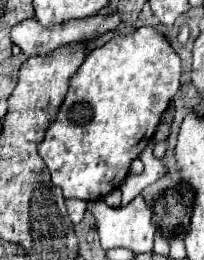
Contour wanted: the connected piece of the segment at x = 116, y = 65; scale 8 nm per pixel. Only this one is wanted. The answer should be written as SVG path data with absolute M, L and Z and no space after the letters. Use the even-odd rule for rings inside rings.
M146 26L136 28L136 30L134 30L132 34L128 34L128 36L116 36L114 40L106 42L104 46L92 50L92 52L86 56L84 64L82 64L82 66L78 68L78 72L70 78L68 94L66 94L66 98L64 98L64 102L62 102L62 106L60 106L56 118L54 118L54 122L48 126L44 140L38 144L38 154L40 154L40 158L44 160L46 168L50 170L52 184L58 186L58 188L64 192L64 198L76 198L76 200L86 200L86 202L88 202L88 200L98 200L100 196L106 196L108 192L112 192L114 188L118 188L118 186L122 184L122 180L124 180L126 174L128 174L130 162L132 162L134 158L138 158L140 152L146 148L146 144L152 140L152 136L154 136L154 132L156 132L156 126L158 126L162 114L166 112L170 100L172 100L174 94L178 92L178 88L180 88L180 74L182 74L182 66L180 66L178 54L172 50L172 46L164 40L162 34L158 34L154 28L146 28Z

